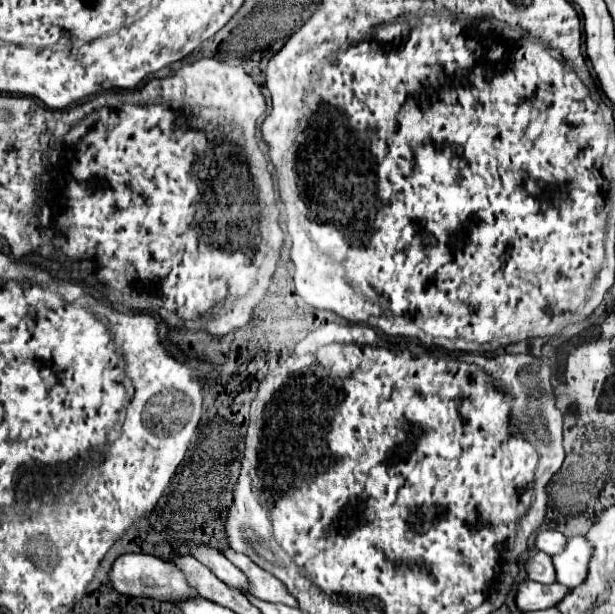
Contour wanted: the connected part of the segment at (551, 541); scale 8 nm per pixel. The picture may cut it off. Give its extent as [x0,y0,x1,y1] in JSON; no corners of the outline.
[535,529,567,555]

